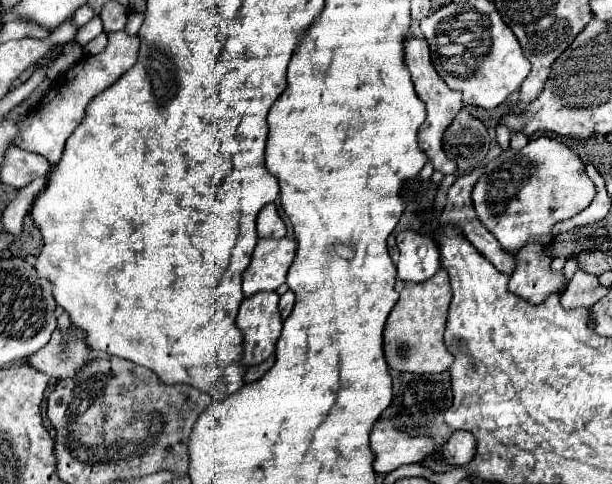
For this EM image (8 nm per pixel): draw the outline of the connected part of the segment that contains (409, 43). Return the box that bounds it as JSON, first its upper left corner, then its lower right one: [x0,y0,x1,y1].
[405,32,463,174]

